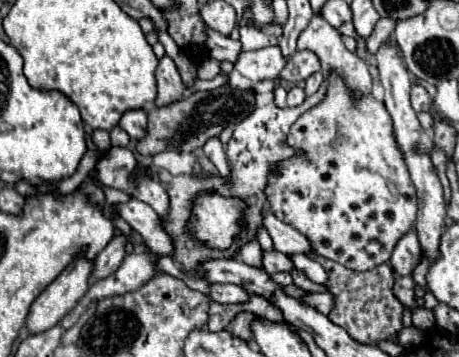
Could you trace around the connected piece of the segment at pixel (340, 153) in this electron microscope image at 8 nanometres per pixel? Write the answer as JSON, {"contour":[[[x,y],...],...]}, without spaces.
{"contour":[[[334,78],[326,102],[302,114],[290,128],[288,144],[302,148],[304,156],[292,156],[280,164],[280,176],[270,176],[266,194],[274,216],[306,234],[314,246],[318,246],[318,254],[342,266],[364,272],[388,262],[398,240],[416,228],[418,198],[410,182],[410,172],[396,146],[394,128],[384,102],[370,96],[362,106],[350,110],[350,94],[346,94],[346,86]]]}

